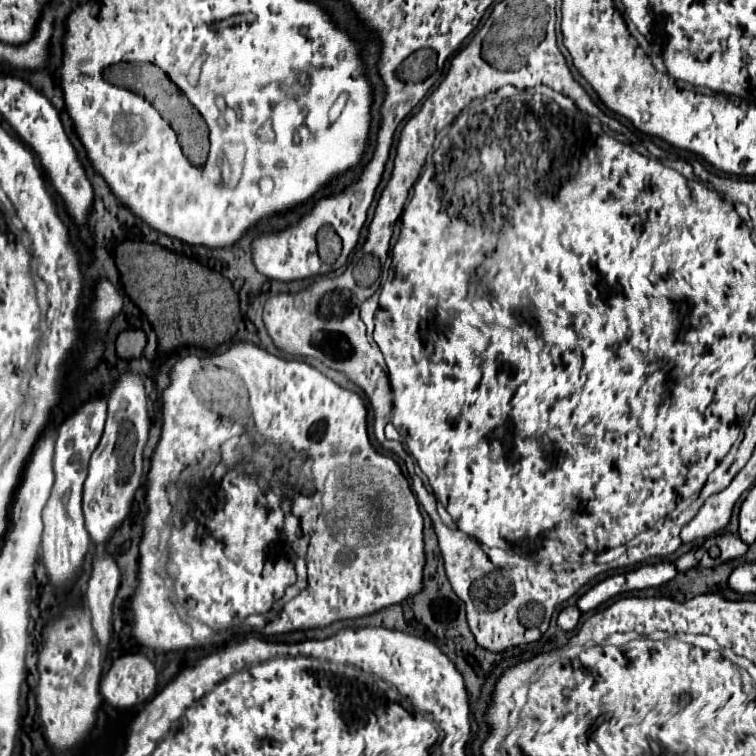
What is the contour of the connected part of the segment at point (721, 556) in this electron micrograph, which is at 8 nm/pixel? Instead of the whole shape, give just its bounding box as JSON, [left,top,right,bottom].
[675,533,747,571]

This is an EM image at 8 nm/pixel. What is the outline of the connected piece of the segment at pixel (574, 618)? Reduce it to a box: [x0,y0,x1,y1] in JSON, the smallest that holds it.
[557,607,581,631]

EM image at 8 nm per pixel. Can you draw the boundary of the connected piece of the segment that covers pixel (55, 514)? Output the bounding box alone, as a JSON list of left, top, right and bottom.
[41,397,107,585]

